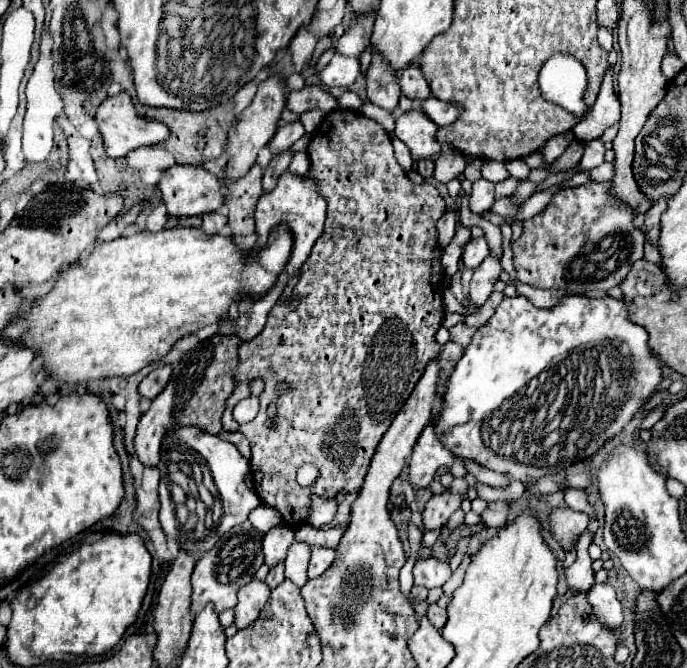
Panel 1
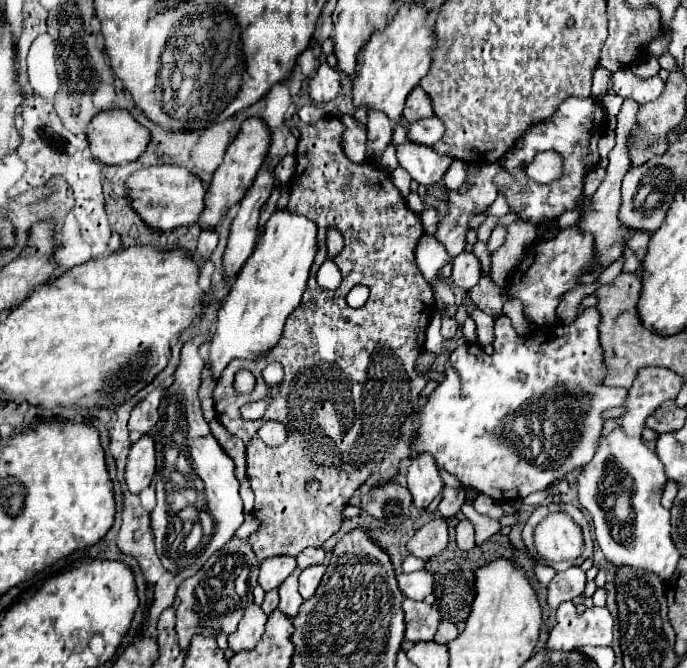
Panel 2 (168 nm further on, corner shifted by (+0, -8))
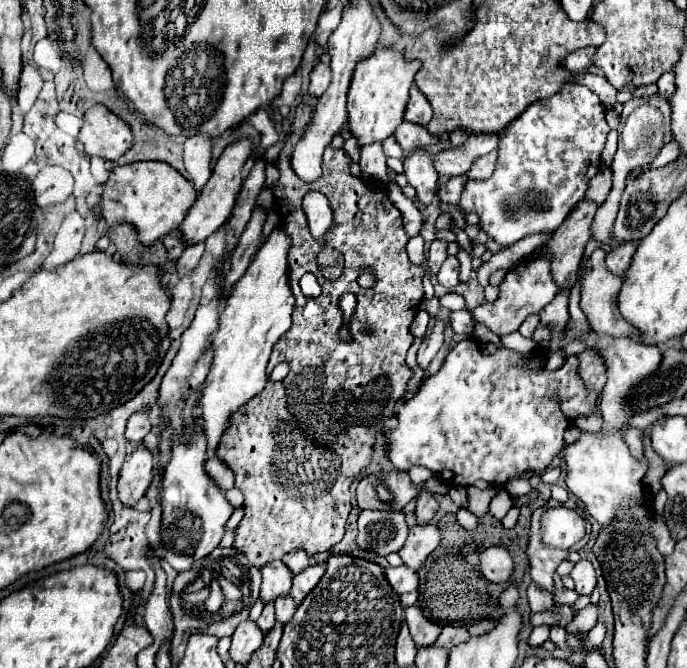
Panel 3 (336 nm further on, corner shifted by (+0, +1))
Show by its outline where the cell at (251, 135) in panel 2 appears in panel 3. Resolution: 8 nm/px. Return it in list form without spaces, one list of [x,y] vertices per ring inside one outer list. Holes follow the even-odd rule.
[[[242,137],[242,139],[234,141],[232,145],[228,145],[224,149],[224,153],[220,155],[220,159],[214,165],[210,181],[206,183],[206,187],[198,195],[196,203],[188,211],[186,219],[178,227],[178,231],[182,229],[182,237],[184,237],[186,245],[192,245],[192,243],[198,243],[198,241],[206,241],[208,235],[212,235],[224,221],[228,221],[228,217],[232,215],[236,197],[238,197],[238,193],[242,189],[242,183],[244,183],[244,165],[248,163],[250,153],[252,153],[252,139],[248,139],[248,137]]]

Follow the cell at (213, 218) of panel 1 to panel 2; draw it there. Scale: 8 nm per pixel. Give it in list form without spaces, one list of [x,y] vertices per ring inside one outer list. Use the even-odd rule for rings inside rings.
[[[202,230],[200,240],[198,240],[198,248],[196,248],[196,256],[202,258],[202,260],[208,260],[210,254],[214,252],[216,244],[218,244],[218,234],[216,234],[216,232],[206,232],[206,230]]]

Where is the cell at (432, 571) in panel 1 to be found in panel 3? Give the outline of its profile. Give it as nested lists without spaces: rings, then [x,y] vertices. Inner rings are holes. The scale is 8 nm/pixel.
[[[406,565],[400,567],[390,567],[386,569],[386,579],[394,587],[396,593],[410,593],[418,589],[418,571],[406,569]]]

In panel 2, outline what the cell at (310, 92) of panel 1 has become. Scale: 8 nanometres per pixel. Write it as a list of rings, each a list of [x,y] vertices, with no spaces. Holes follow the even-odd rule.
[[[284,124],[282,128],[272,132],[272,142],[268,148],[268,158],[264,162],[264,166],[272,172],[276,168],[276,164],[286,156],[286,154],[294,154],[296,150],[296,138],[290,132],[290,126]]]

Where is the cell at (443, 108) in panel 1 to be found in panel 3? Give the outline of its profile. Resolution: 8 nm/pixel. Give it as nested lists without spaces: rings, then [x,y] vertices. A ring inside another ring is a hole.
[[[402,121],[402,125],[396,129],[394,137],[404,151],[414,151],[414,149],[424,147],[424,145],[440,143],[440,139],[434,137],[426,127],[414,125],[414,123],[408,123],[408,121]]]

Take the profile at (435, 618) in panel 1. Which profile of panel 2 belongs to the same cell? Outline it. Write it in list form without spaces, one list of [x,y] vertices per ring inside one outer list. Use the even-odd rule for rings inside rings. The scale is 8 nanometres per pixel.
[[[442,622],[434,640],[436,640],[438,644],[448,644],[448,642],[454,640],[456,636],[458,636],[458,628],[456,628],[452,622]]]

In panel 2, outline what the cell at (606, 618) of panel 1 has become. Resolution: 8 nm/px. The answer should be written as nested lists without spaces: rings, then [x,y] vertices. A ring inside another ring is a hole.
[[[574,602],[558,608],[558,626],[550,632],[546,650],[574,650],[578,646],[610,646],[614,620],[606,606],[590,608],[582,614]]]

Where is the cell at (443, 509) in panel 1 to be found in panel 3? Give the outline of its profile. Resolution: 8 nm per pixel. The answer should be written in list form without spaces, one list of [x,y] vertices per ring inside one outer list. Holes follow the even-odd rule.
[[[412,525],[406,545],[400,549],[400,557],[406,567],[420,569],[426,557],[440,545],[440,527],[430,525]]]

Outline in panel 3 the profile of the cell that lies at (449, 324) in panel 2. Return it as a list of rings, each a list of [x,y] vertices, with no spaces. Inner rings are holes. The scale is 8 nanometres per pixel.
[[[436,317],[436,323],[434,323],[432,331],[422,339],[422,345],[418,349],[418,365],[420,365],[420,369],[426,371],[428,363],[432,361],[432,357],[442,347],[442,343],[444,343],[444,329],[446,329],[444,321],[440,317]]]

